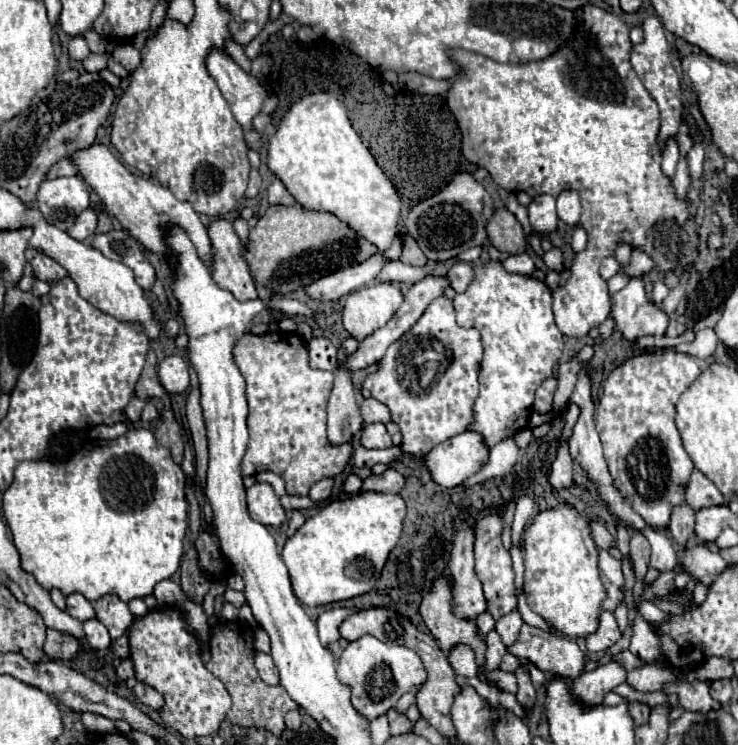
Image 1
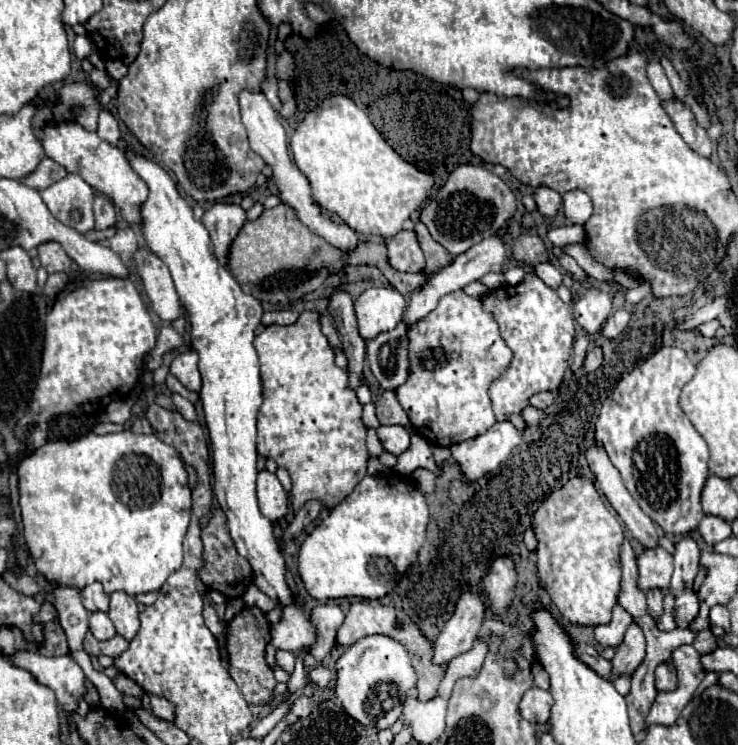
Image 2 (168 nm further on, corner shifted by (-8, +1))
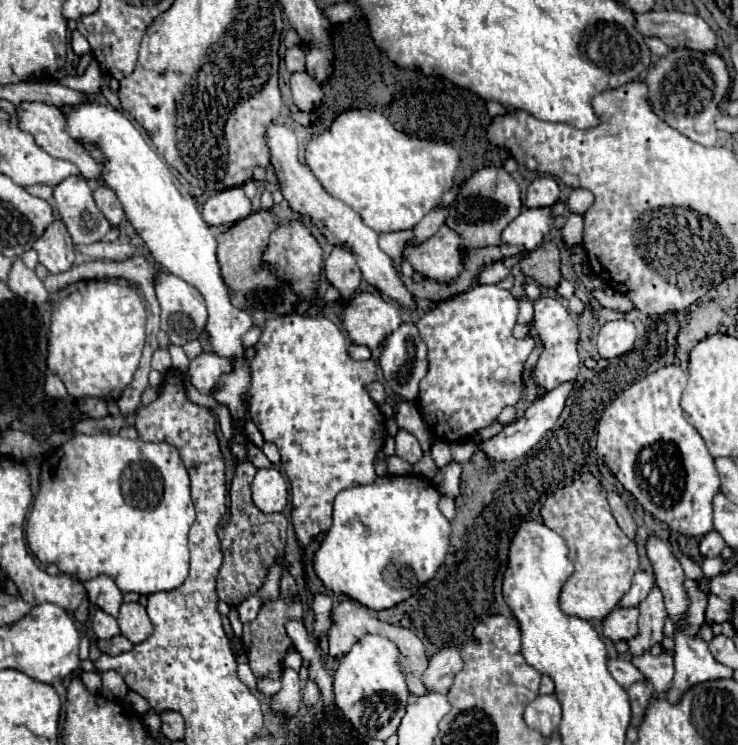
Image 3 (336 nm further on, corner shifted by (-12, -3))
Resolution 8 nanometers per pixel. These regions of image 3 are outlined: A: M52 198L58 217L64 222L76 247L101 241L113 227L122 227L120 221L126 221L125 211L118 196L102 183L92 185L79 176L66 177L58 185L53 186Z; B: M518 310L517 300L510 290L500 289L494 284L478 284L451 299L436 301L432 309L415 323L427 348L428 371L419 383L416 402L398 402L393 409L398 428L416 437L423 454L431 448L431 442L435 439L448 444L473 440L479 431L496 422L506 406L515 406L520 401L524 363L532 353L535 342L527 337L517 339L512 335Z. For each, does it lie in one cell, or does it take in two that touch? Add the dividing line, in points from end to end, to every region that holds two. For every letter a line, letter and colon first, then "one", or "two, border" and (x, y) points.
A: two, border (92, 185), (93, 201), (112, 227)
B: two, border (416, 402), (418, 414), (423, 420), (431, 440)

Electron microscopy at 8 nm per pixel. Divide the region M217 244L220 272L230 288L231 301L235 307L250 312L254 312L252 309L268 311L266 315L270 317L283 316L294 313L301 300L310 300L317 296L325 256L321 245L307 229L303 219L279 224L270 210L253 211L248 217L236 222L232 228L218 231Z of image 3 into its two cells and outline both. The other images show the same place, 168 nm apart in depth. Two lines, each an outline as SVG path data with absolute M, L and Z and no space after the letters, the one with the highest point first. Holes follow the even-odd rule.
M270 210L253 211L227 230L218 231L217 258L220 272L230 288L232 304L235 307L254 312L252 309L268 311L268 316L283 316L294 313L301 302L290 281L278 276L276 269L263 260L268 249L269 237L276 231L279 222Z
M303 219L279 224L276 231L269 237L268 249L263 254L264 262L273 265L273 269L276 269L281 279L290 281L301 300L310 300L317 296L324 257L321 245L313 237L311 231L307 229L306 221L303 221Z

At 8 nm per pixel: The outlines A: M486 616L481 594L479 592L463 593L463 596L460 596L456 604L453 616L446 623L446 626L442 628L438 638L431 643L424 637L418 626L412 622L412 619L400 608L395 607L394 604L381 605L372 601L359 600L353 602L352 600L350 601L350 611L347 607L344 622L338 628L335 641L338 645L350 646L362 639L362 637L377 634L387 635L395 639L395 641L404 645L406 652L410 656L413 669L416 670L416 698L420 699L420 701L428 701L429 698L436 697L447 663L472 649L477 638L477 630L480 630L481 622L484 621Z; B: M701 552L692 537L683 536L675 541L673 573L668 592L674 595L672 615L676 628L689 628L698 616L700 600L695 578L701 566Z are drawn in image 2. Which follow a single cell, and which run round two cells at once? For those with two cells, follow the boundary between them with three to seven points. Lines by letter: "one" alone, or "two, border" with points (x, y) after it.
A: two, border (432, 643), (431, 661), (436, 664), (446, 665)
B: one

